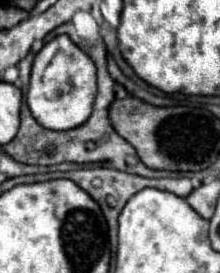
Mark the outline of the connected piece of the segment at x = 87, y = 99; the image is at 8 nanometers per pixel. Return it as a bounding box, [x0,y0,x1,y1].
[26,36,96,130]

